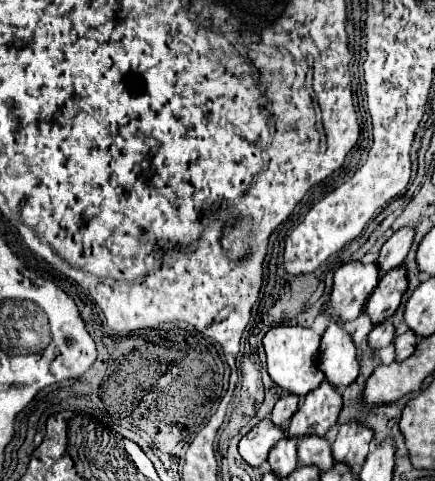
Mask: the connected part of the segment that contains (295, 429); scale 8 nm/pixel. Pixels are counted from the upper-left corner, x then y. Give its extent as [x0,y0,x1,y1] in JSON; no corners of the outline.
[290,383,342,437]

